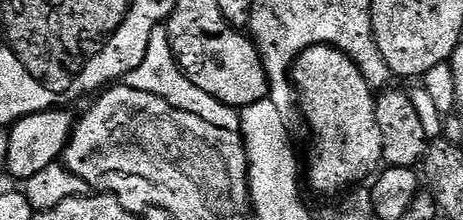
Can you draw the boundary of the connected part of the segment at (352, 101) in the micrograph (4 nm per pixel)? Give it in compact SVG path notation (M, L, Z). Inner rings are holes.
M311 46L296 57L292 68L292 81L298 95L298 105L303 121L312 129L312 155L306 158L306 182L320 194L336 194L347 191L365 180L371 179L384 162L382 152L382 128L376 123L376 99L374 88L350 56L332 46Z

